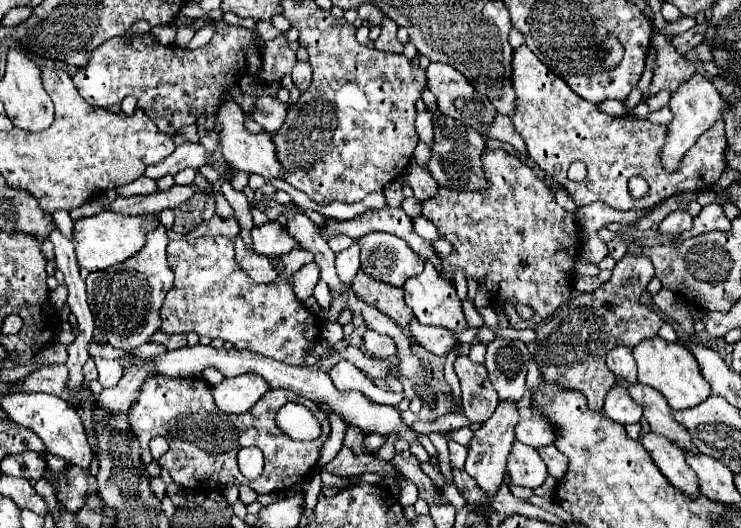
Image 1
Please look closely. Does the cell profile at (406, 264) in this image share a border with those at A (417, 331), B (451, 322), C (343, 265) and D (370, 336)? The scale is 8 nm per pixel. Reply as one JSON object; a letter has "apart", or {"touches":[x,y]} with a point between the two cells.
{"A":"apart","B":{"touches":[415,275]},"C":{"touches":[359,253]},"D":"apart"}

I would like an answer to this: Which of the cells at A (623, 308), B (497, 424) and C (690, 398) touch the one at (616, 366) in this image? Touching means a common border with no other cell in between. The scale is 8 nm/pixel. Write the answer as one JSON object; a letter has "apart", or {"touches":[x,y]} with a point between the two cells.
{"A":{"touches":[607,353]},"B":"apart","C":{"touches":[636,364]}}

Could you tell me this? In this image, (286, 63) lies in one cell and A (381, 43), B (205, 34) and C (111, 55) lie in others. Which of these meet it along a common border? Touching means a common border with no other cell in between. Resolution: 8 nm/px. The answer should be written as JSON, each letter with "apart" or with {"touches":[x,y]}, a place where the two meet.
{"A":"apart","B":"apart","C":{"touches":[260,71]}}

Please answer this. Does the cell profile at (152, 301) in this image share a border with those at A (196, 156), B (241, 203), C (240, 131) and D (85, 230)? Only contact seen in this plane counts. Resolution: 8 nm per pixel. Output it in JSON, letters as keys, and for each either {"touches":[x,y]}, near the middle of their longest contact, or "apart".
{"A":"apart","B":"apart","C":"apart","D":{"touches":[128,256]}}

